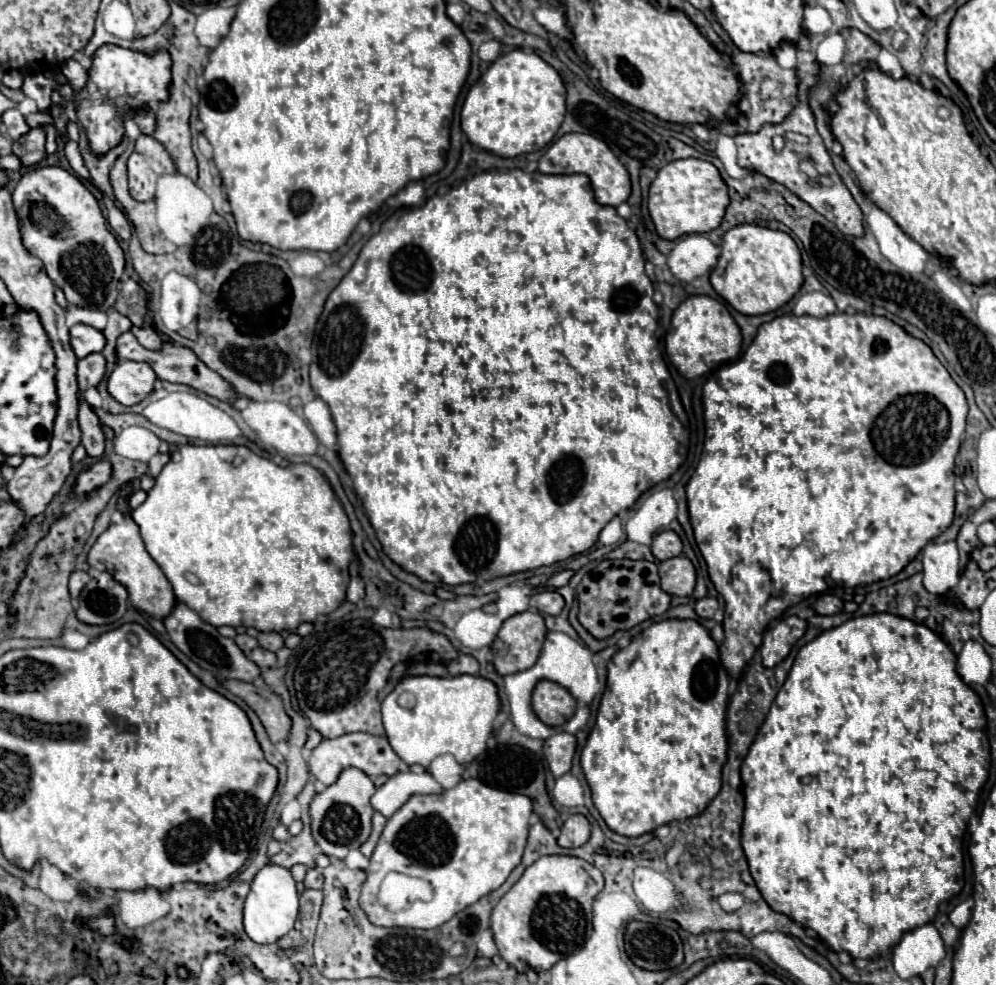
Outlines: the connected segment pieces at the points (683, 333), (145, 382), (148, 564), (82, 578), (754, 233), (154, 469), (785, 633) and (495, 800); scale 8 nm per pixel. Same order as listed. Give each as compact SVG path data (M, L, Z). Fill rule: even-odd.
M690 296L686 298L672 314L672 324L666 334L666 354L670 362L688 378L702 376L714 364L734 360L742 346L742 332L728 308L708 296Z
M124 360L108 378L110 394L124 406L134 406L142 402L156 384L158 376L148 362Z
M124 516L120 524L112 524L92 546L88 554L88 564L92 570L102 570L114 574L122 586L126 586L130 602L136 610L148 614L150 618L164 620L176 606L176 596L172 592L170 582L158 568L158 564L150 558L150 554L144 550L144 542L140 536L138 524L132 520L132 516Z
M72 572L72 576L70 576L70 596L78 598L82 588L88 584L88 580L90 580L90 576L86 572Z
M740 224L724 234L722 254L710 274L714 290L738 312L760 316L784 306L802 286L802 258L790 234L758 224Z
M166 452L166 454L156 454L156 456L150 460L150 464L148 464L148 466L150 466L150 476L156 478L156 476L160 474L160 470L166 466L168 460L170 460L170 454L168 454L168 452Z
M790 616L778 622L774 628L766 630L764 642L760 648L762 664L766 668L774 668L776 664L780 664L788 656L796 640L804 636L804 632L806 632L806 622L800 620L798 616Z
M474 778L460 780L458 786L428 796L434 798L410 796L410 800L388 818L374 848L368 878L360 894L360 908L374 926L438 928L482 896L498 890L522 860L532 814L530 798L490 788ZM390 870L428 880L434 886L434 898L430 902L412 902L400 912L390 912L378 900L380 882Z

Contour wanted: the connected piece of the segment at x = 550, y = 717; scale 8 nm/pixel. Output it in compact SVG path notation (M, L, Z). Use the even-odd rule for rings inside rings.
M540 680L532 694L532 710L548 726L562 726L576 712L572 694L550 680Z

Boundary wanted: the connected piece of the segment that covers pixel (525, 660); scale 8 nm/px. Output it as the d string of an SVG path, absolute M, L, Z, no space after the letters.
M526 610L510 616L496 640L492 642L494 668L498 674L514 674L528 670L538 660L546 636L544 618L536 610Z

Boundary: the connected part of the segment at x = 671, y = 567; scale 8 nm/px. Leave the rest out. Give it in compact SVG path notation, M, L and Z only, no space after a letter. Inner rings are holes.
M676 556L658 564L662 590L672 596L690 596L696 586L696 570L686 556Z

